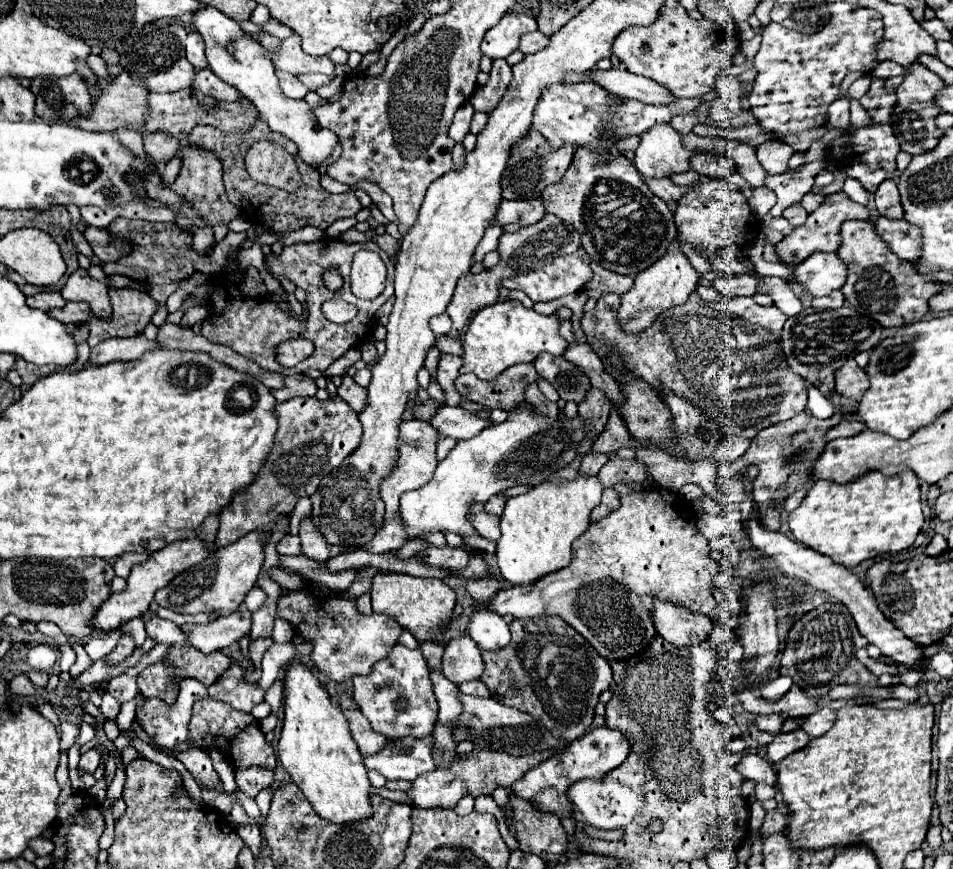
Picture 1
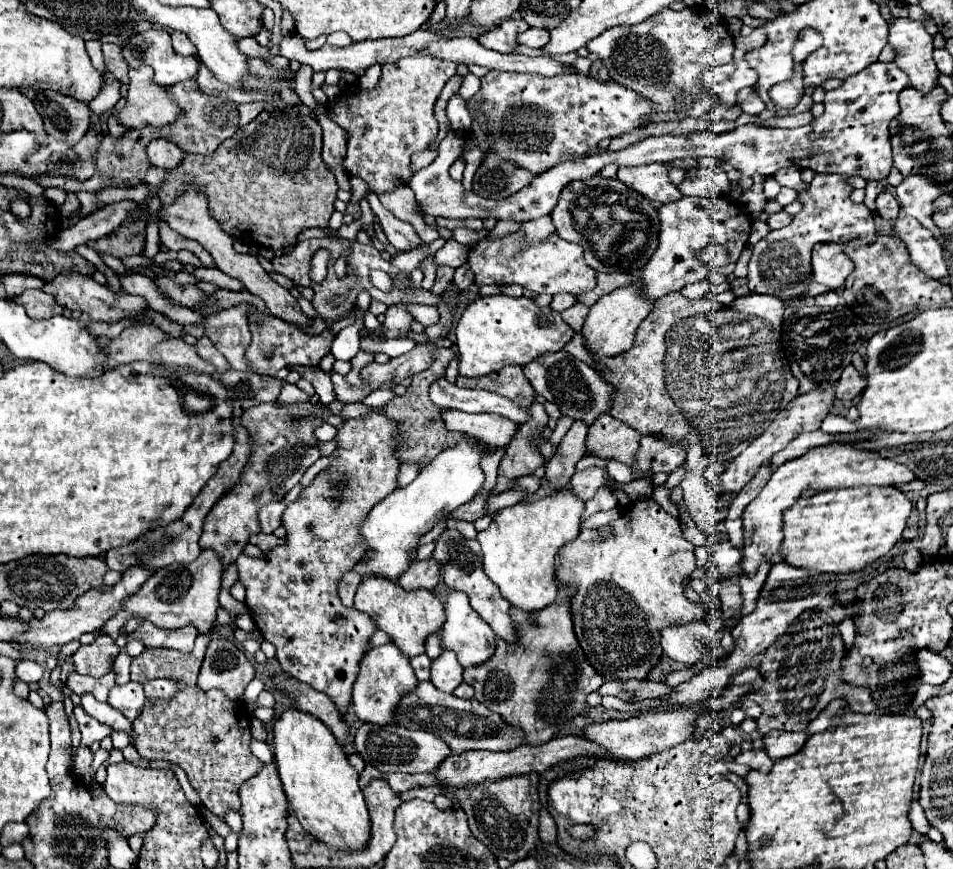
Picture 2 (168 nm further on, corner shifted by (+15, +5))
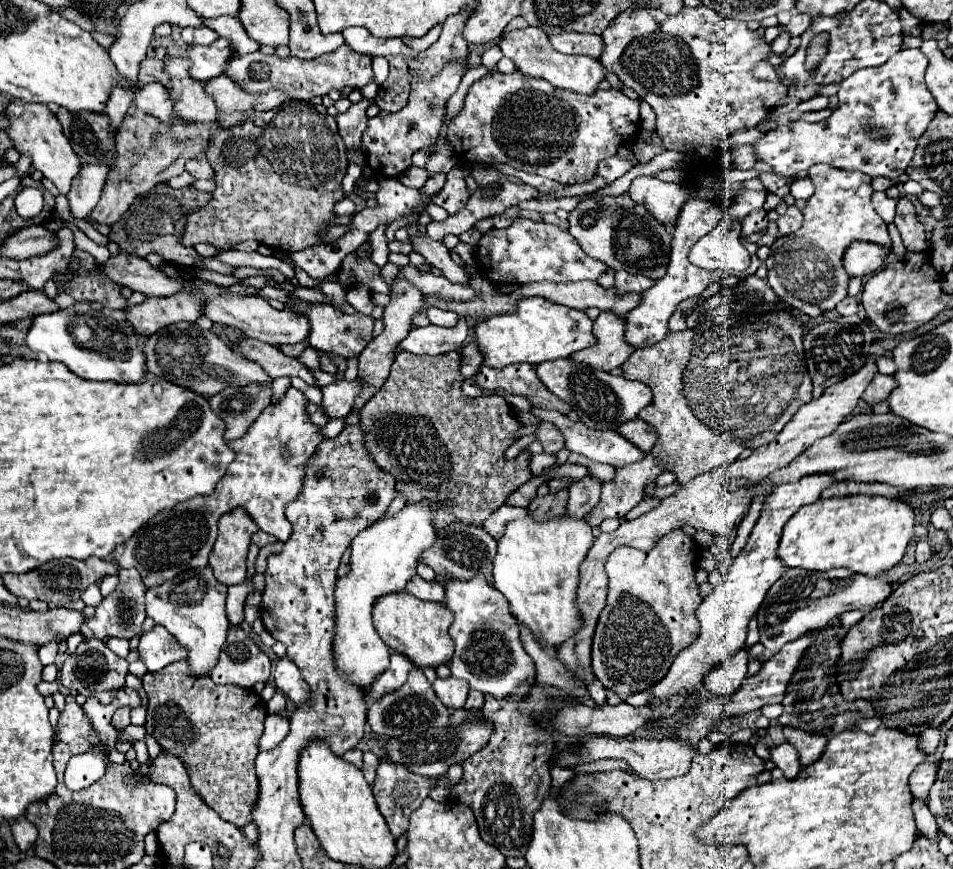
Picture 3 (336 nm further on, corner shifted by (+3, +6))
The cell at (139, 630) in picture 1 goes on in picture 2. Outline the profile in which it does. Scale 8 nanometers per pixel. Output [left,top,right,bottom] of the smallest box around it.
[113,649,131,685]

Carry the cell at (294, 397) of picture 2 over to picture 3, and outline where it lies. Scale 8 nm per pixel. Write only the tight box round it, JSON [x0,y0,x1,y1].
[115,386,325,588]

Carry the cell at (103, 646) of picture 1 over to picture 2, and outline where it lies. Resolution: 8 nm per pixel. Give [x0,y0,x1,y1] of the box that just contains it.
[105,549,225,639]

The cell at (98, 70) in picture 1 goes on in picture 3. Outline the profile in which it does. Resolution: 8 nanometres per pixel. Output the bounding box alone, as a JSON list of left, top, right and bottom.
[135,84,177,122]

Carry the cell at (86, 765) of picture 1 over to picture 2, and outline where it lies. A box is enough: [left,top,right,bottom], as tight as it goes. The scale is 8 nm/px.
[73,705,113,745]

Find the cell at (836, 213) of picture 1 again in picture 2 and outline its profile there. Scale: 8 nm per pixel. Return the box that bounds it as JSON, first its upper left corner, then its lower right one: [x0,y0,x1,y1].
[747,175,877,301]

